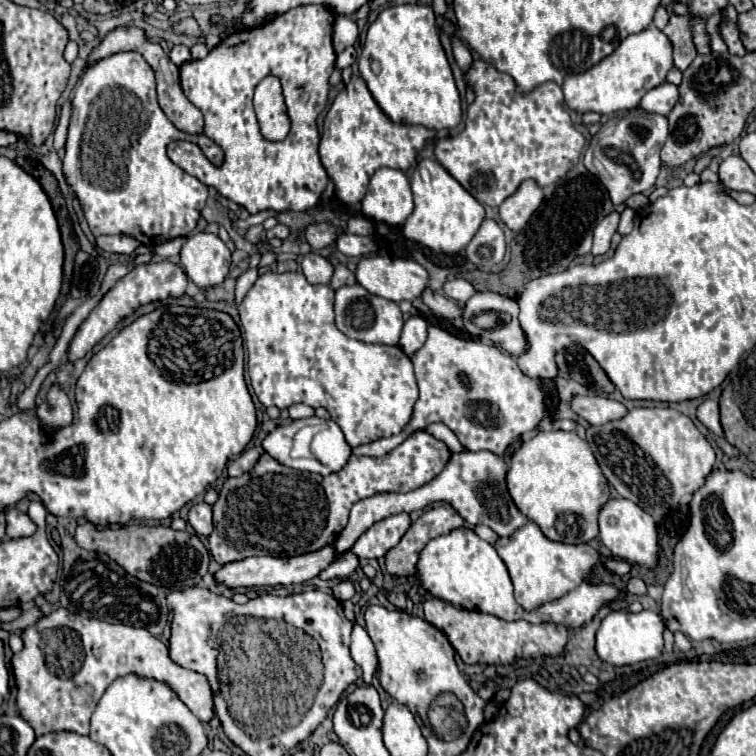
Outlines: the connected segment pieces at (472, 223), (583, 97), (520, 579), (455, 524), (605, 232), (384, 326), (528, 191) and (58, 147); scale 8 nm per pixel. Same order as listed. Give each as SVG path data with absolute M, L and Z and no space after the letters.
M420 160L412 174L412 194L414 212L404 222L402 232L408 240L414 240L434 252L458 254L468 246L486 218L484 206L472 194L468 194L436 160Z
M654 26L628 36L600 64L592 66L588 72L568 76L568 80L564 80L562 90L566 94L564 96L566 106L580 114L584 112L614 114L614 112L626 112L636 108L648 90L666 82L666 74L674 68L672 50L674 44L670 42L670 38Z
M526 522L514 534L498 538L494 542L500 558L504 560L512 584L514 584L514 598L526 610L532 612L546 602L554 602L566 596L572 588L580 586L592 572L592 568L600 562L600 552L590 544L560 544L548 540L534 522Z
M450 506L430 508L416 522L412 522L408 532L398 542L398 546L394 546L386 554L386 570L394 578L400 578L400 576L414 578L418 572L418 560L420 560L420 552L424 550L424 546L430 540L444 536L460 526L464 526L464 520L454 508Z
M612 212L596 226L596 230L594 230L594 246L592 246L594 256L606 254L610 250L610 240L612 240L616 228L618 228L618 220L620 220L620 214Z
M360 284L342 286L340 290L336 290L334 312L336 312L336 326L348 338L370 342L370 344L388 344L388 346L394 346L400 340L404 316L400 312L398 304L396 302L390 302L390 300L384 300L380 296L370 294Z
M526 180L518 190L516 194L512 194L510 198L506 198L502 204L500 204L500 220L512 230L512 232L520 232L530 216L536 212L536 208L540 206L544 198L544 192L542 188L532 182L532 180Z
M66 102L62 106L60 118L58 118L58 126L54 132L54 150L58 152L58 156L64 156L64 144L66 144L66 136L68 136L68 120L70 120L70 102Z

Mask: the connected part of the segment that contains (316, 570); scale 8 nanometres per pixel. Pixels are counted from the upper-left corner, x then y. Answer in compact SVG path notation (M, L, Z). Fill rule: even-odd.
M332 544L324 546L320 552L308 552L308 556L294 556L294 558L274 558L274 556L262 556L262 558L248 558L240 562L224 564L216 574L214 580L218 584L224 584L226 588L252 588L252 586L288 586L288 584L302 584L312 578L316 578L328 564L334 562L332 556Z

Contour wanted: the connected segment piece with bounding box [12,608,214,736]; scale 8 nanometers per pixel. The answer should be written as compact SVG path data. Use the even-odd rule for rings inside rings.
M58 608L24 628L20 638L24 648L12 656L12 672L18 688L16 704L20 716L32 724L36 736L60 730L88 734L92 712L104 690L118 676L130 672L166 682L204 724L214 716L212 690L206 676L172 662L166 646L146 628L90 620Z

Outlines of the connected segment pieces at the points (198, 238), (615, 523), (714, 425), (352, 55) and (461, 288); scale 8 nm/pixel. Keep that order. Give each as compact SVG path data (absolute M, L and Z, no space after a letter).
M198 232L188 236L182 250L180 262L188 274L188 278L200 288L216 288L220 286L230 270L230 250L220 240L220 236L210 232Z
M608 500L600 510L600 540L602 544L620 560L636 562L646 568L654 568L658 564L658 532L656 522L650 514L646 514L640 506L632 504L630 500Z
M704 400L698 406L698 420L716 436L724 436L722 426L720 426L720 412L718 412L718 402L714 400Z
M348 47L340 54L337 54L336 68L343 70L344 68L351 66L356 60L356 50L354 47Z
M448 280L444 284L444 294L456 302L466 302L476 290L466 280Z

